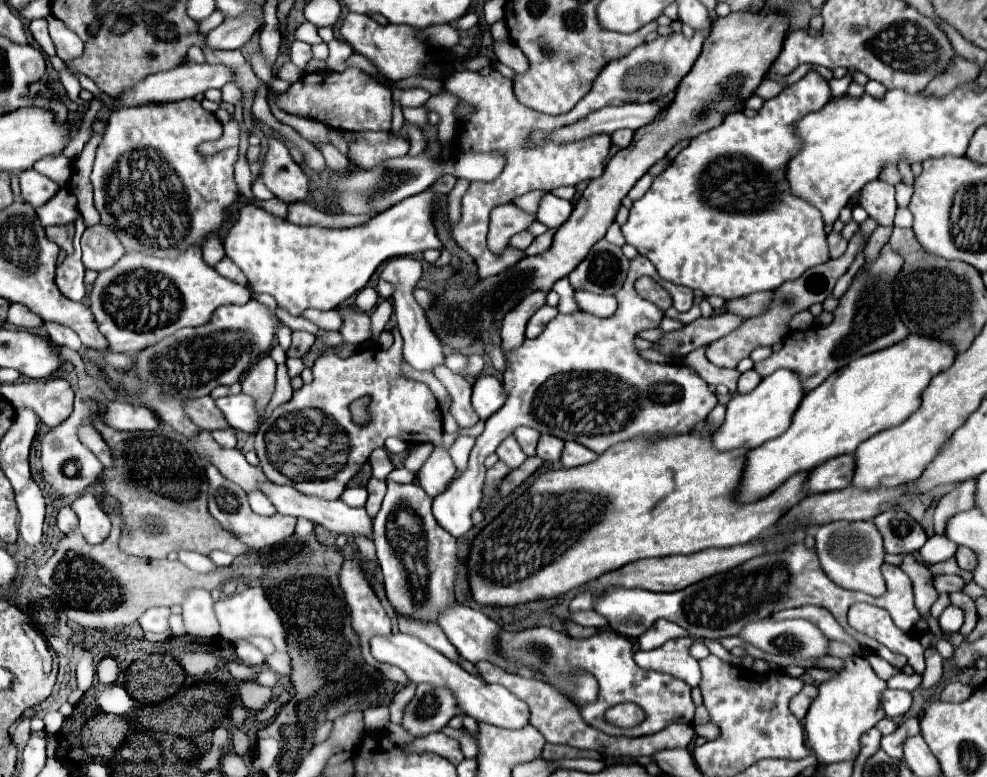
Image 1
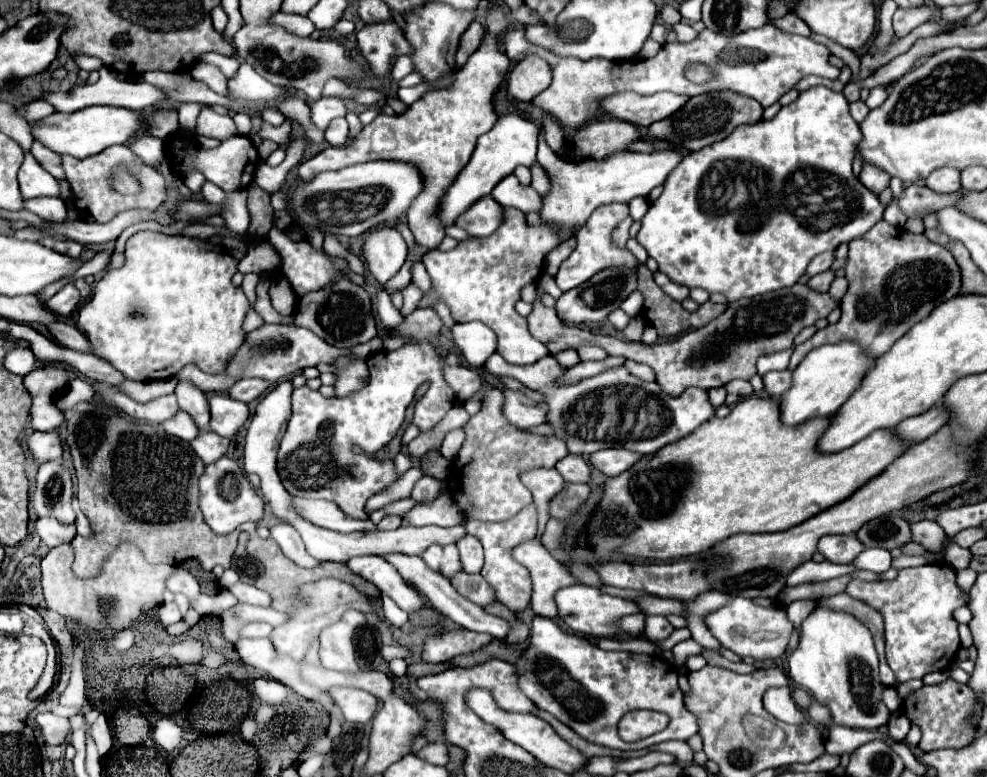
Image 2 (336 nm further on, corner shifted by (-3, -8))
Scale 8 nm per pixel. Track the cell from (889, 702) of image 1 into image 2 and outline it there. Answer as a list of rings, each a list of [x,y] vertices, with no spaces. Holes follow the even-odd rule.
[[[894,712],[890,716],[890,722],[888,722],[888,734],[894,742],[902,742],[906,738],[910,730],[910,722],[906,720],[906,716],[902,716],[902,712]]]

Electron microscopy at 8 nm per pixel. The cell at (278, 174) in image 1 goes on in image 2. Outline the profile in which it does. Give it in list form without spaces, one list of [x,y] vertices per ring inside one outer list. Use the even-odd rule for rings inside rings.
[[[522,4],[518,10],[508,10],[508,14],[502,8],[492,6],[486,14],[488,36],[482,40],[478,50],[468,58],[468,62],[456,72],[456,82],[452,84],[452,88],[426,92],[404,114],[396,114],[396,116],[378,114],[374,122],[362,128],[354,144],[338,146],[338,148],[328,146],[314,158],[302,162],[298,166],[300,176],[310,180],[318,172],[340,170],[370,160],[398,160],[398,162],[416,164],[420,168],[418,172],[422,174],[422,192],[414,198],[414,204],[406,212],[408,226],[418,244],[426,248],[438,246],[444,238],[444,226],[438,218],[438,206],[442,202],[442,196],[456,180],[458,172],[462,172],[462,168],[468,164],[476,148],[478,136],[484,134],[486,130],[492,130],[492,126],[498,120],[492,102],[494,102],[494,94],[500,90],[510,70],[508,56],[502,54],[498,48],[498,34],[504,34],[514,22],[528,26],[528,24],[542,24],[542,18],[526,4]]]

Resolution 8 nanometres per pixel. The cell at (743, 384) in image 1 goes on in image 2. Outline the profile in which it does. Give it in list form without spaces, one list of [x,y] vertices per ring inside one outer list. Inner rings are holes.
[[[790,370],[768,372],[768,374],[764,374],[762,378],[764,378],[766,392],[768,392],[768,396],[772,396],[772,398],[782,396],[782,392],[790,390],[790,384],[792,384],[792,372],[790,372]]]

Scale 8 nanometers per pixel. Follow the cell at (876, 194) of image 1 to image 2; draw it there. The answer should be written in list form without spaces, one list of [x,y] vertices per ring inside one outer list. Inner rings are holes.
[[[864,164],[858,178],[866,188],[870,188],[876,194],[880,194],[890,184],[890,176],[882,168],[876,168],[874,164]]]

